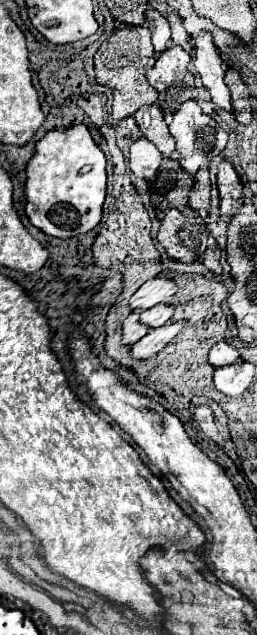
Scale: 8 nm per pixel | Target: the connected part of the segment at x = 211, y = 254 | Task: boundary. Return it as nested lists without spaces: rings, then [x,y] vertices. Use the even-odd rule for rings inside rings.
[[[207,248],[207,250],[205,250],[205,254],[201,256],[201,264],[203,264],[203,266],[209,270],[209,272],[213,272],[215,276],[219,276],[219,274],[221,274],[219,256],[221,256],[219,248]]]

